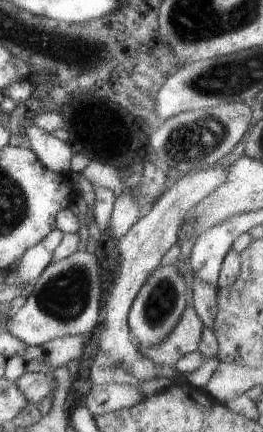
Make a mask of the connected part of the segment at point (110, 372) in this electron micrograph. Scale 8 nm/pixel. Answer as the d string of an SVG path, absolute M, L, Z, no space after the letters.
M218 162L198 171L190 171L178 180L170 182L157 201L150 208L146 216L142 216L130 229L116 242L116 254L118 255L118 268L114 274L114 280L110 284L110 290L104 298L101 319L99 322L100 336L98 336L98 348L96 356L90 364L88 378L93 385L132 385L136 381L163 377L171 382L177 378L177 370L174 367L156 367L148 363L137 350L134 342L134 334L128 327L128 314L138 293L140 286L146 278L159 266L160 260L166 251L177 243L177 231L181 226L185 213L200 203L209 193L212 193L228 175L227 163Z

